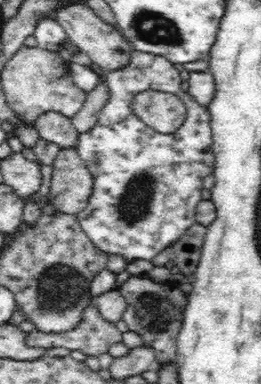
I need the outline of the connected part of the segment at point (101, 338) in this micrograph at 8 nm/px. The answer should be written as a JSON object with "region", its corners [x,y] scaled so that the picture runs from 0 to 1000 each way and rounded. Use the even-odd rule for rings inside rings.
{"region":[[[322,802],[310,833],[272,854],[215,867],[180,867],[134,854],[100,878],[119,901],[211,906],[245,901],[307,911],[330,927],[375,930],[441,891],[467,883],[467,852],[410,839],[364,802]]]}

